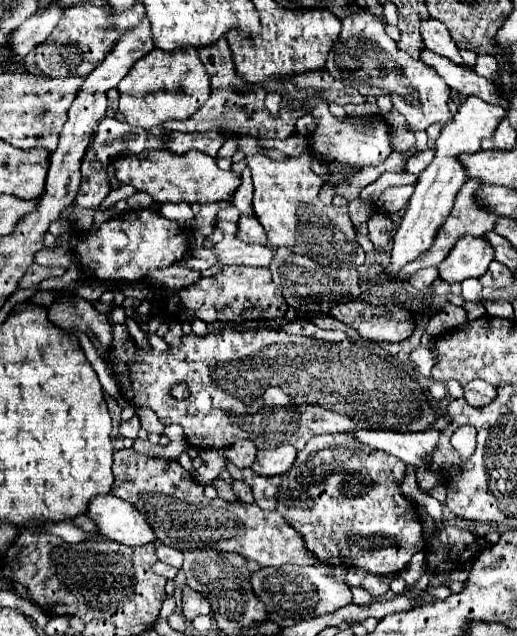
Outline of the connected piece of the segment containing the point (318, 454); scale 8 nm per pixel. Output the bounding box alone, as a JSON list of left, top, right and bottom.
[225,434,423,576]

